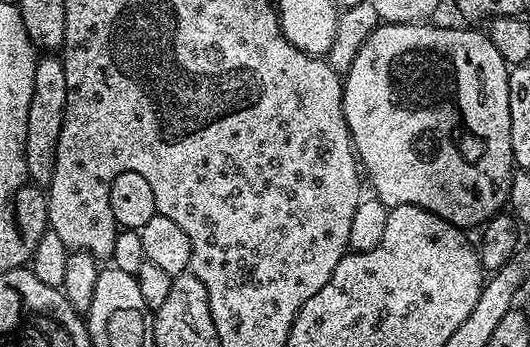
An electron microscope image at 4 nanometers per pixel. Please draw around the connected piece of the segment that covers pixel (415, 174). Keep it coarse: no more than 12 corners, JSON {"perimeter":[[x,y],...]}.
{"perimeter":[[378,25],[343,75],[385,207],[480,228],[514,163],[480,28]]}

